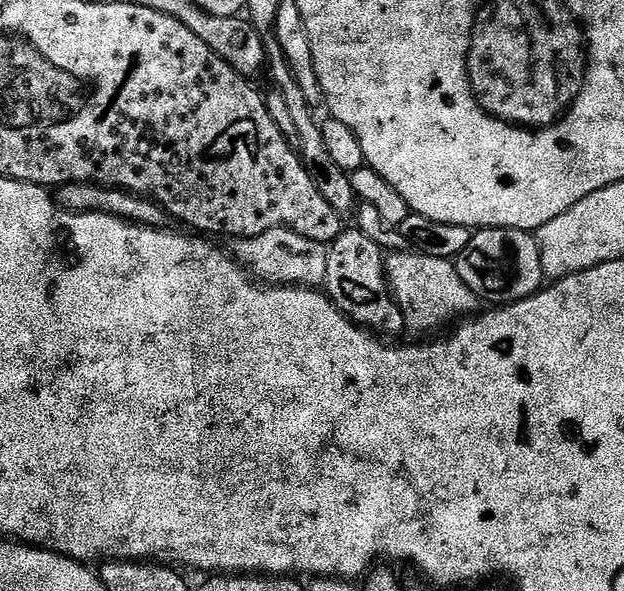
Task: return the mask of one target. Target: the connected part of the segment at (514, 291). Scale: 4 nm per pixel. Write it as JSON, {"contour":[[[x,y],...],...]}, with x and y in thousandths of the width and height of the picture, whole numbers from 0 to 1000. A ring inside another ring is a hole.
{"contour":[[[772,386],[760,391],[748,423],[729,442],[736,470],[764,501],[766,509],[784,518],[814,518],[851,504],[875,479],[870,443],[864,437],[864,416],[856,394],[824,386]]]}

